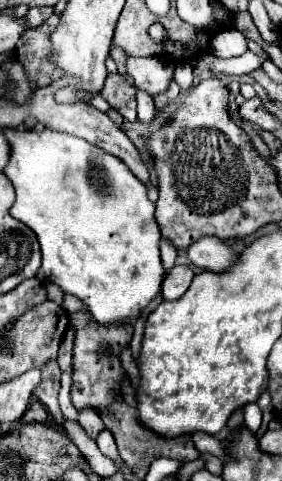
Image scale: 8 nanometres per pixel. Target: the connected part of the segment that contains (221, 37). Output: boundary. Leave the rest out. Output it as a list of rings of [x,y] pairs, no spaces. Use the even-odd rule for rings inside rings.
[[[231,27],[223,29],[213,35],[211,51],[215,57],[221,57],[221,59],[243,55],[247,51],[247,39],[237,29],[231,29]]]

